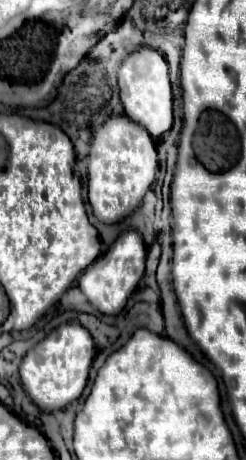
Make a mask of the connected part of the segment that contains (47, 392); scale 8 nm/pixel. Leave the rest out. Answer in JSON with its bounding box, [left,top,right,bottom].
[20,322,94,410]

